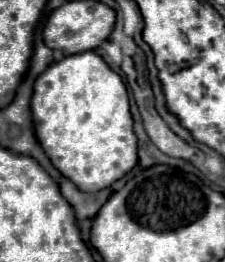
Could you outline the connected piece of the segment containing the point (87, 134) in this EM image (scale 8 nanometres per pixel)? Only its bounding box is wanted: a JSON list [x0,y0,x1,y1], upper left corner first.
[32,51,138,193]

